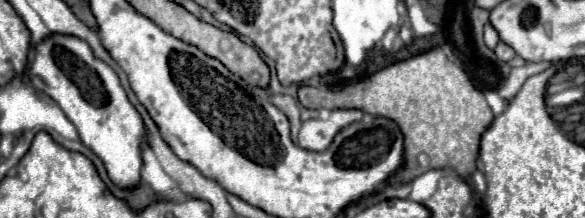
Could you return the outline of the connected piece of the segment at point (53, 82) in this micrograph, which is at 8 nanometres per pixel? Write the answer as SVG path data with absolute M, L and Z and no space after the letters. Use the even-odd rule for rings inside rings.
M52 34L38 46L26 76L34 88L40 88L64 110L68 120L76 126L80 140L104 162L114 186L134 190L142 178L142 144L146 142L148 130L120 86L116 72L102 60L96 60L84 40ZM76 94L84 96L76 100Z

